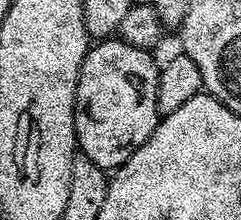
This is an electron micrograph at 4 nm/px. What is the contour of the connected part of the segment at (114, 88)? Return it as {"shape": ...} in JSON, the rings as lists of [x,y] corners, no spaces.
{"shape":[[[118,37],[101,39],[93,42],[88,48],[86,57],[82,61],[82,69],[78,73],[78,89],[76,90],[76,108],[74,109],[74,129],[76,130],[76,145],[79,154],[86,156],[94,165],[105,169],[115,169],[121,167],[136,150],[154,133],[156,124],[160,122],[162,116],[158,109],[158,77],[160,76],[161,64],[156,63],[155,54],[146,49],[138,49],[138,45],[130,45]]]}

